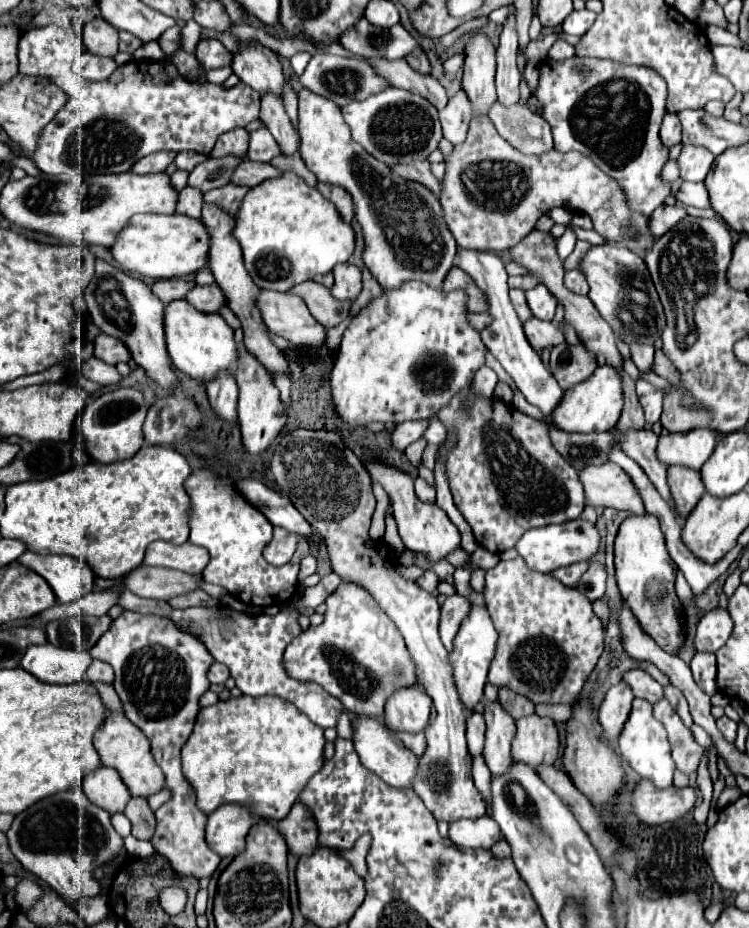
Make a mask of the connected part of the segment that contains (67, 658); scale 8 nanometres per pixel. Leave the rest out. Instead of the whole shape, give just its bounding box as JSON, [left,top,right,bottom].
[21,643,89,685]

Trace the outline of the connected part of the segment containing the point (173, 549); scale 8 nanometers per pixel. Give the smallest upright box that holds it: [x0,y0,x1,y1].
[145,541,209,575]

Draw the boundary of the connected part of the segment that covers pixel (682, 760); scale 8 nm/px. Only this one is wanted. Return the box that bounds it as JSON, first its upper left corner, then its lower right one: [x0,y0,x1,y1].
[653,699,703,777]

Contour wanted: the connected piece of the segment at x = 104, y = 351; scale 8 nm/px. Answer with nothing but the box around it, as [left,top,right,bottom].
[95,333,131,365]

